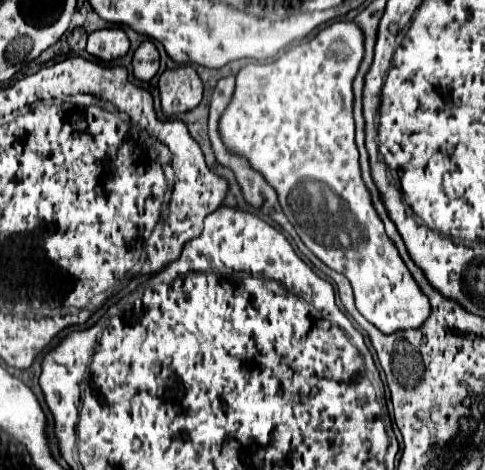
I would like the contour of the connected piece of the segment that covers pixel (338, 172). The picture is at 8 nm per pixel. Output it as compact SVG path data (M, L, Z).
M334 22L322 28L308 42L296 44L298 41L294 40L288 44L289 48L284 46L266 60L240 59L266 64L248 64L238 72L234 98L220 118L222 140L232 152L246 156L254 170L258 170L278 192L284 214L294 224L308 250L328 268L350 280L356 308L368 322L386 334L404 328L418 328L430 314L428 298L420 292L398 256L396 246L386 236L384 224L378 218L370 202L370 194L360 178L352 118L352 78L356 76L364 56L360 30L352 26L352 22Z

